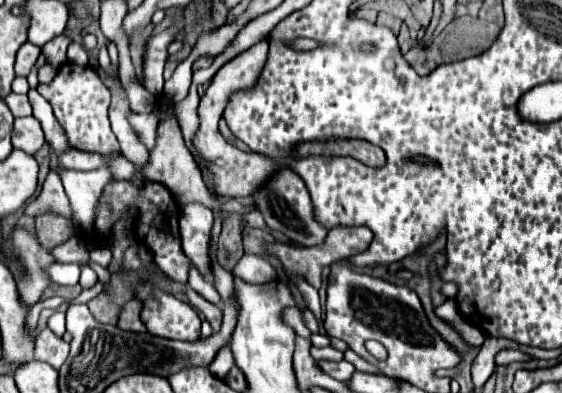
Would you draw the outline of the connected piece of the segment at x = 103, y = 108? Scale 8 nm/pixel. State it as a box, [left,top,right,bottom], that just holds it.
[39,63,119,155]

